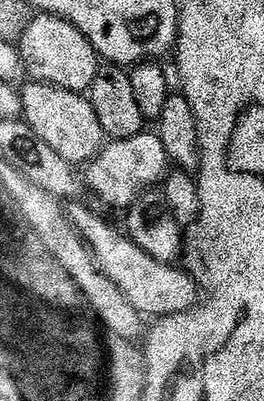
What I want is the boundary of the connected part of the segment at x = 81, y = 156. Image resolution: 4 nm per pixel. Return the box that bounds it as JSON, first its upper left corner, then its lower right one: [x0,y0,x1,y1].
[19,81,106,165]

